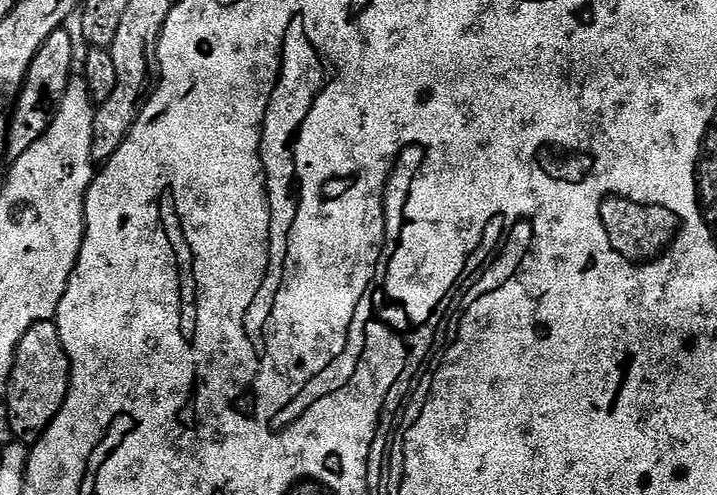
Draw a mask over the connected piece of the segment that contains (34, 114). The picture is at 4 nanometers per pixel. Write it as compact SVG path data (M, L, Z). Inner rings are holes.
M62 26L42 42L38 54L34 54L34 62L30 62L28 76L24 79L22 87L19 89L20 97L16 100L16 109L8 120L8 144L2 149L2 156L5 156L8 162L22 158L42 134L50 126L50 122L56 116L58 106L68 89L68 81L73 79L72 55L76 48L72 45L72 36L68 33L69 29Z

